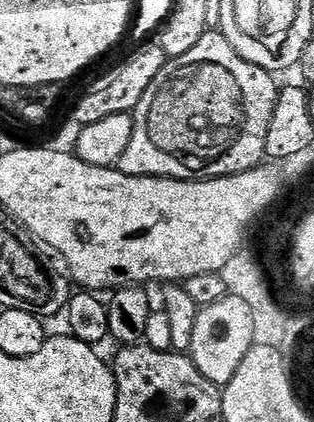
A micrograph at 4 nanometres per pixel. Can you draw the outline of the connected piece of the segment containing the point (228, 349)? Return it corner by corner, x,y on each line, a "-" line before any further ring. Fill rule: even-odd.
228,295
209,306
200,308
197,322
193,326
193,346
189,353
191,360
209,378
209,382
226,386
237,374
237,366
245,362
245,354
256,345
253,338
253,313
241,298

